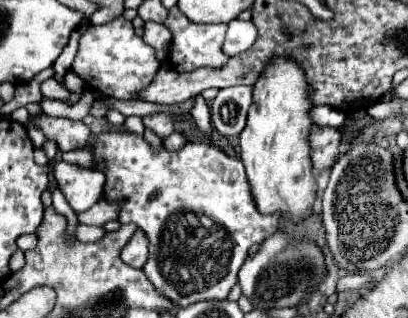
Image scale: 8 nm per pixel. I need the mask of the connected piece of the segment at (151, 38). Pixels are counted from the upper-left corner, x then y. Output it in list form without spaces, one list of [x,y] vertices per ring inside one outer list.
[[[145,23],[143,41],[157,49],[157,57],[159,57],[159,59],[165,59],[163,47],[165,47],[165,43],[169,43],[171,37],[173,37],[173,35],[169,35],[169,29],[167,29],[165,25],[159,25],[159,23]]]

